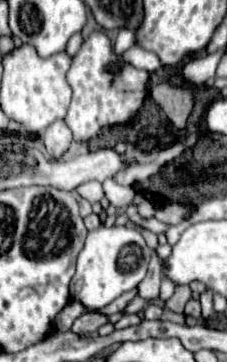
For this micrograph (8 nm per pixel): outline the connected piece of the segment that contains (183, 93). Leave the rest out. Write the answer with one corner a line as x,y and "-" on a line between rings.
159,83
151,89
151,97
161,105
165,115
177,129
185,129
187,117
193,109
193,89
191,87

